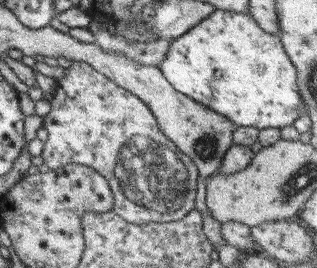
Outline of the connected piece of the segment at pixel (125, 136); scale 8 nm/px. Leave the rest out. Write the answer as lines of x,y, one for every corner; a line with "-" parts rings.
73,59
69,60
69,65
67,65
67,67
63,67
63,77
59,81
56,81
55,85
56,88
52,93
51,99
48,101
51,109
49,109
49,113
42,118
42,127
47,131
47,140
44,142
40,156
43,164
48,170
55,170
67,164
82,164
83,166
93,168
97,174
101,174
101,176
107,180
107,184
111,189
113,197
112,211
129,223
145,224
171,222
181,219
181,217
185,216
191,209
195,208
193,206
195,198
195,180
198,176
196,166
186,154
181,153
168,138
165,138
165,136
161,134
161,130
159,130
151,111
139,100
139,98
127,92
125,89
118,87
113,81
95,71
91,65
83,61
73,61

